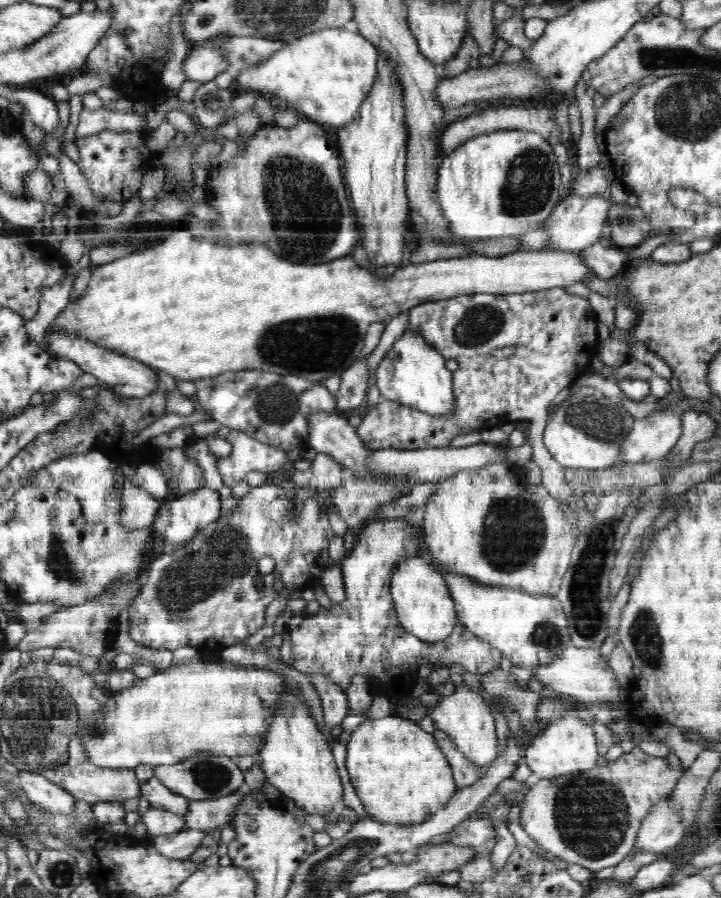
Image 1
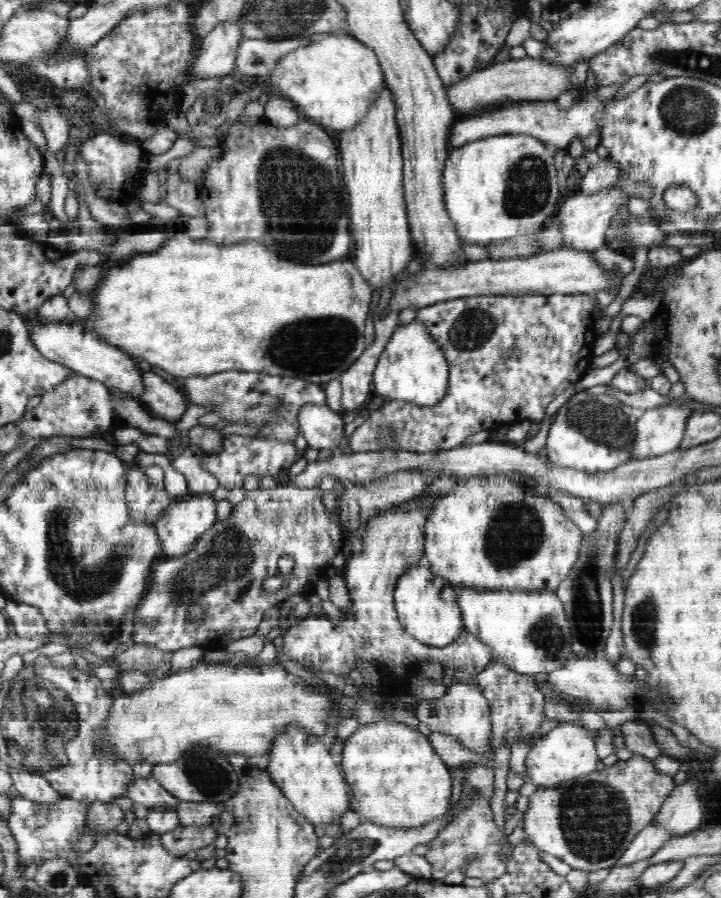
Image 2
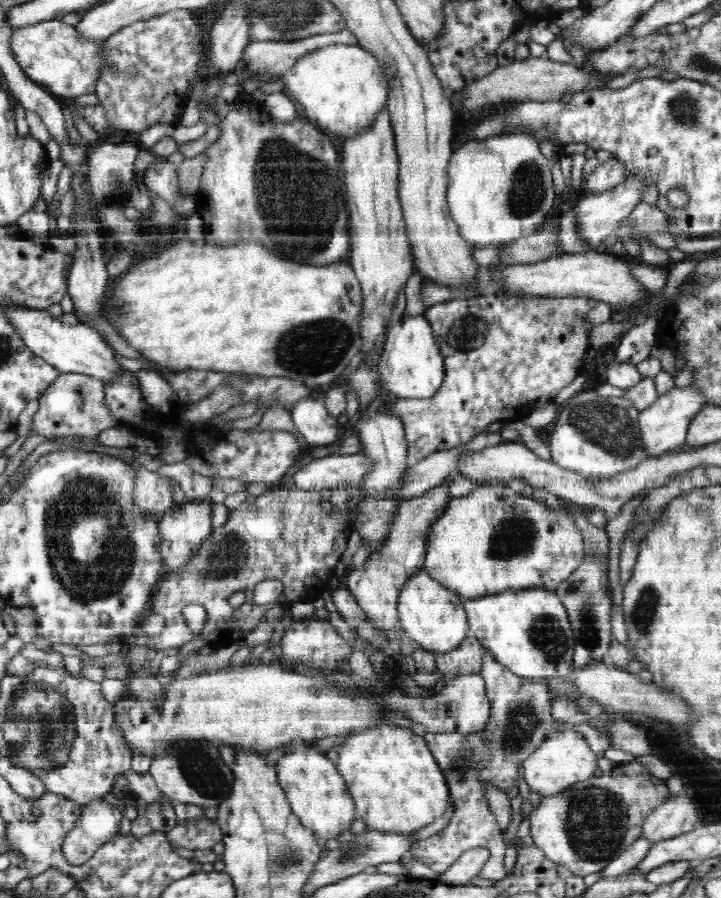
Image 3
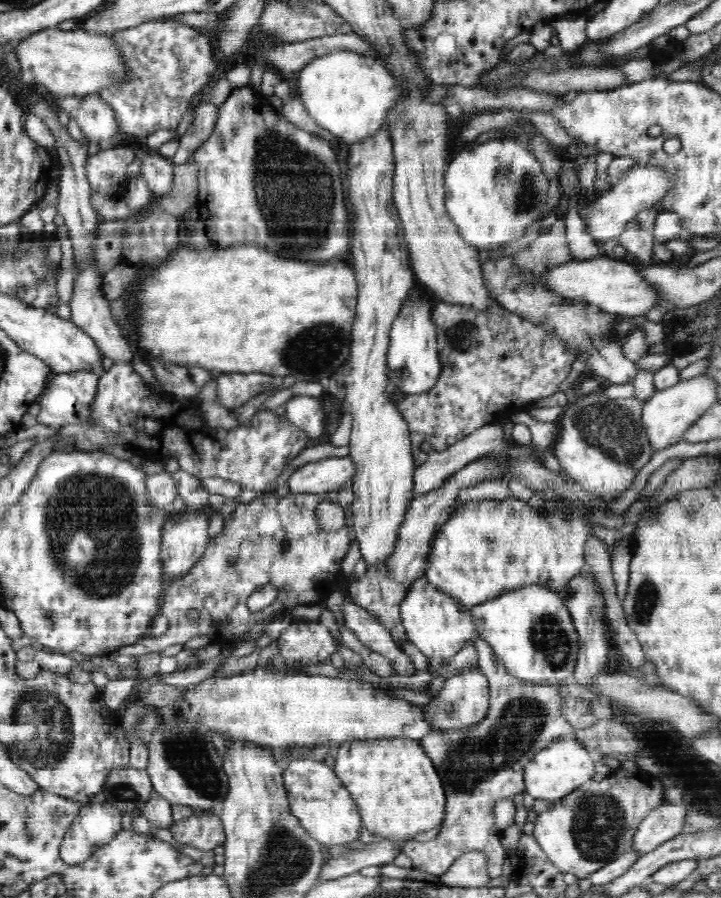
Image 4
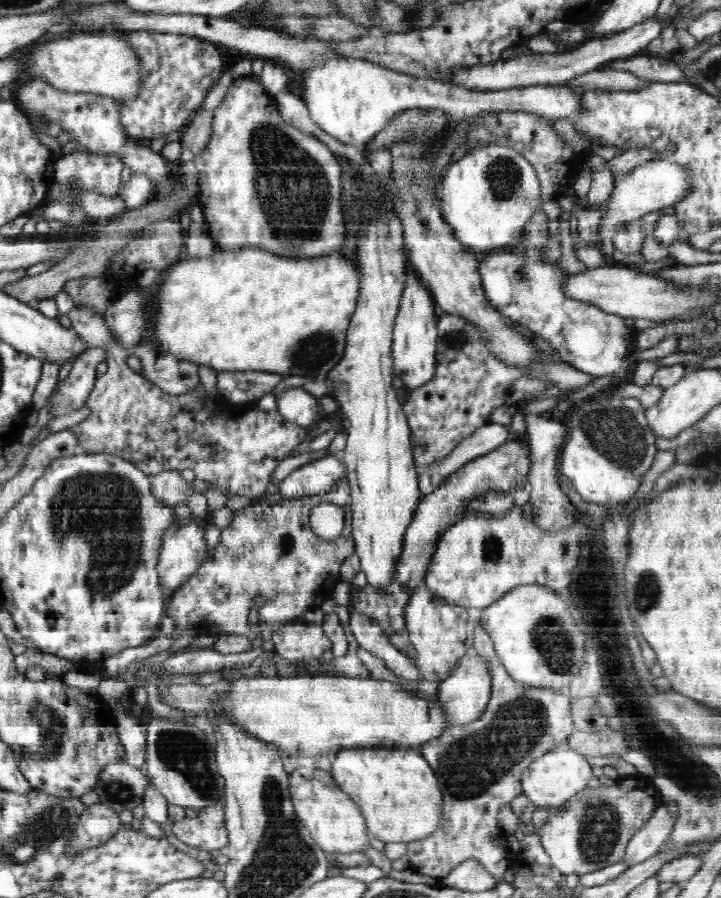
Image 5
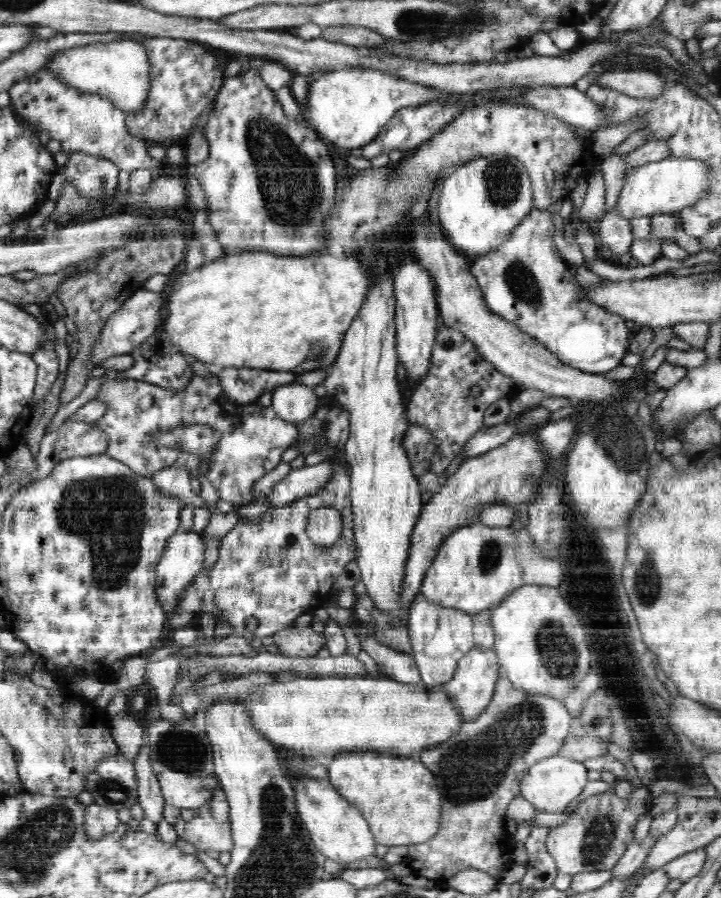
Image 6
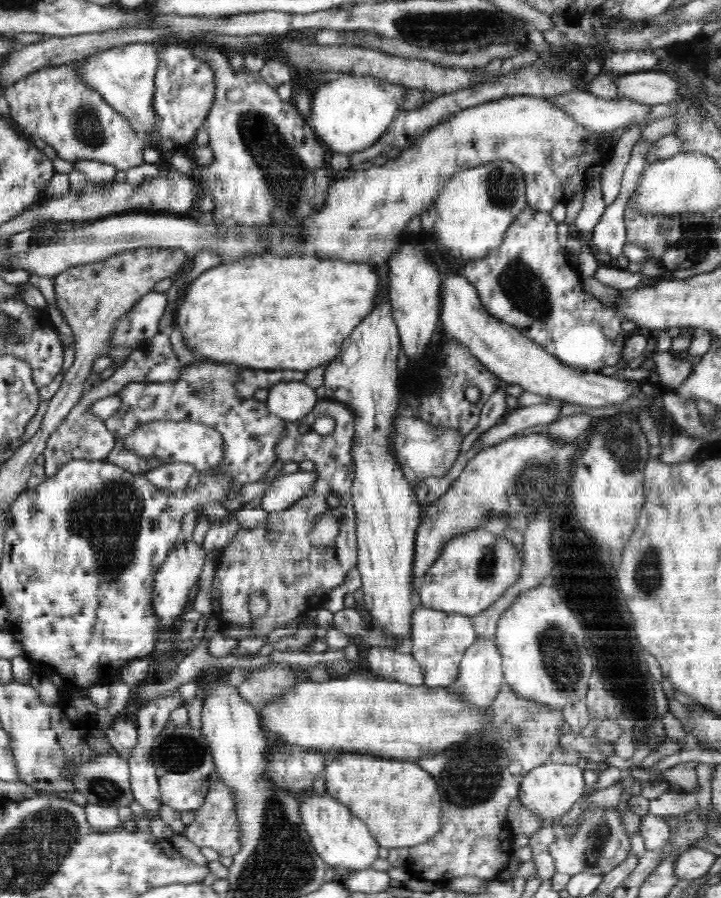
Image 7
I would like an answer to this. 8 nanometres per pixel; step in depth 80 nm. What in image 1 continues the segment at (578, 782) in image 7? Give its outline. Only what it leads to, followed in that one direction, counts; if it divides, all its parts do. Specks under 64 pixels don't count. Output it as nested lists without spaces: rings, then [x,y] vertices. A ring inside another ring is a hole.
[[[570,712],[568,716],[560,716],[548,722],[547,727],[530,742],[524,760],[538,778],[548,780],[564,774],[590,770],[597,765],[598,757],[594,729]]]

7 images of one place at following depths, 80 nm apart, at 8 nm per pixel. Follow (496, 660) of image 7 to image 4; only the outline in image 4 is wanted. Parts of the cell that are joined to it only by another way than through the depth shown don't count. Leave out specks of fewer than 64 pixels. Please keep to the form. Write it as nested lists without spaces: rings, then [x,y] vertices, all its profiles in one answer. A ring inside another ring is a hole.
[[[466,667],[464,671],[452,675],[439,691],[430,703],[420,705],[433,730],[462,730],[484,720],[489,707],[489,681],[479,667]]]

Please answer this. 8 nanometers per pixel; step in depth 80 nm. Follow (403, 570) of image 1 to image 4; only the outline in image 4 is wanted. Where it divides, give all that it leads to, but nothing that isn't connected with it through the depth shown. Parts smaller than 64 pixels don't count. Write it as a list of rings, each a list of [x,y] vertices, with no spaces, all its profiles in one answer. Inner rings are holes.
[[[421,577],[402,600],[401,620],[407,638],[429,661],[429,672],[438,674],[438,668],[446,664],[456,652],[460,652],[466,642],[470,642],[475,634],[470,608],[464,608],[458,600],[436,589],[426,579]]]

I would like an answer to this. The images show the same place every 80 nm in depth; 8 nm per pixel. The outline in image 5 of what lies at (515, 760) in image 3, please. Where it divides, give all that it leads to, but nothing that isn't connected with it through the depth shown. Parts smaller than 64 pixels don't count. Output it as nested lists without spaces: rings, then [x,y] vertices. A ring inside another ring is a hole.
[[[480,624],[475,628],[472,651],[486,660],[492,673],[491,700],[486,710],[474,722],[449,725],[442,736],[424,742],[420,750],[436,773],[439,789],[443,794],[443,811],[438,829],[426,839],[407,843],[406,854],[411,869],[426,876],[437,877],[439,882],[460,862],[470,858],[477,860],[495,879],[502,880],[503,874],[511,867],[508,865],[509,851],[504,845],[506,835],[498,822],[498,812],[516,796],[523,794],[521,778],[526,768],[538,756],[544,756],[546,752],[564,745],[576,730],[570,713],[570,699],[566,692],[517,684],[507,673],[505,666],[502,666],[490,635]]]

